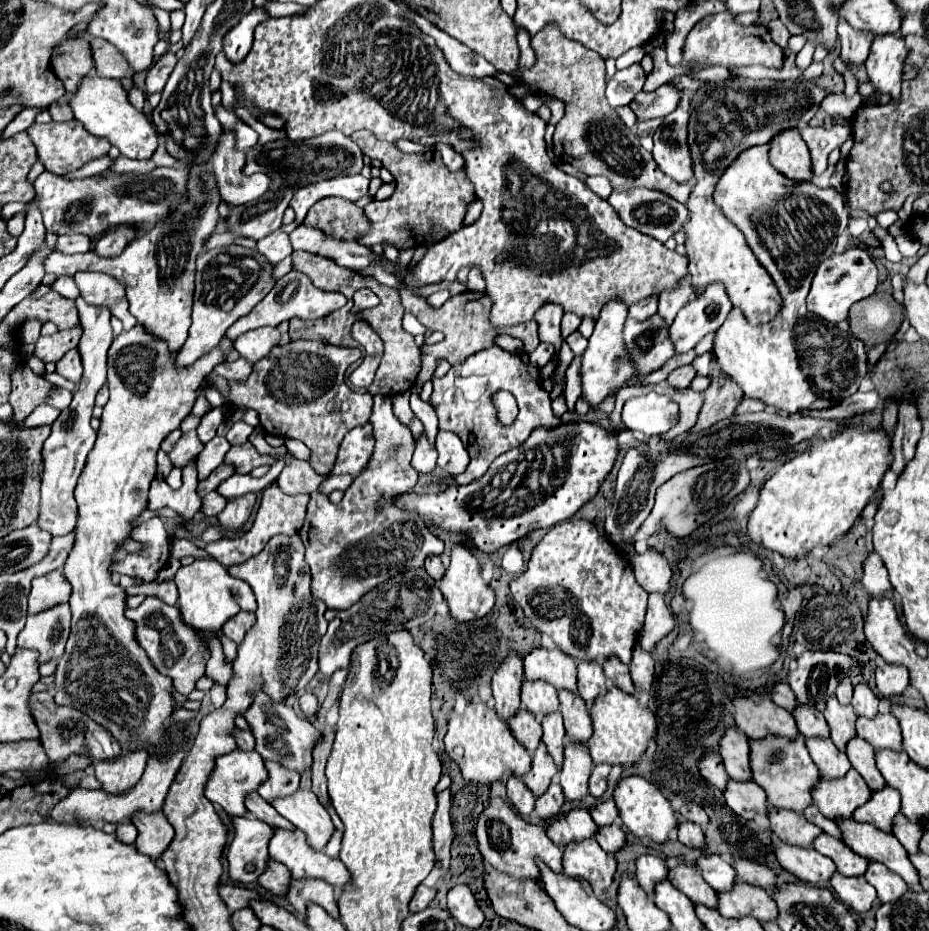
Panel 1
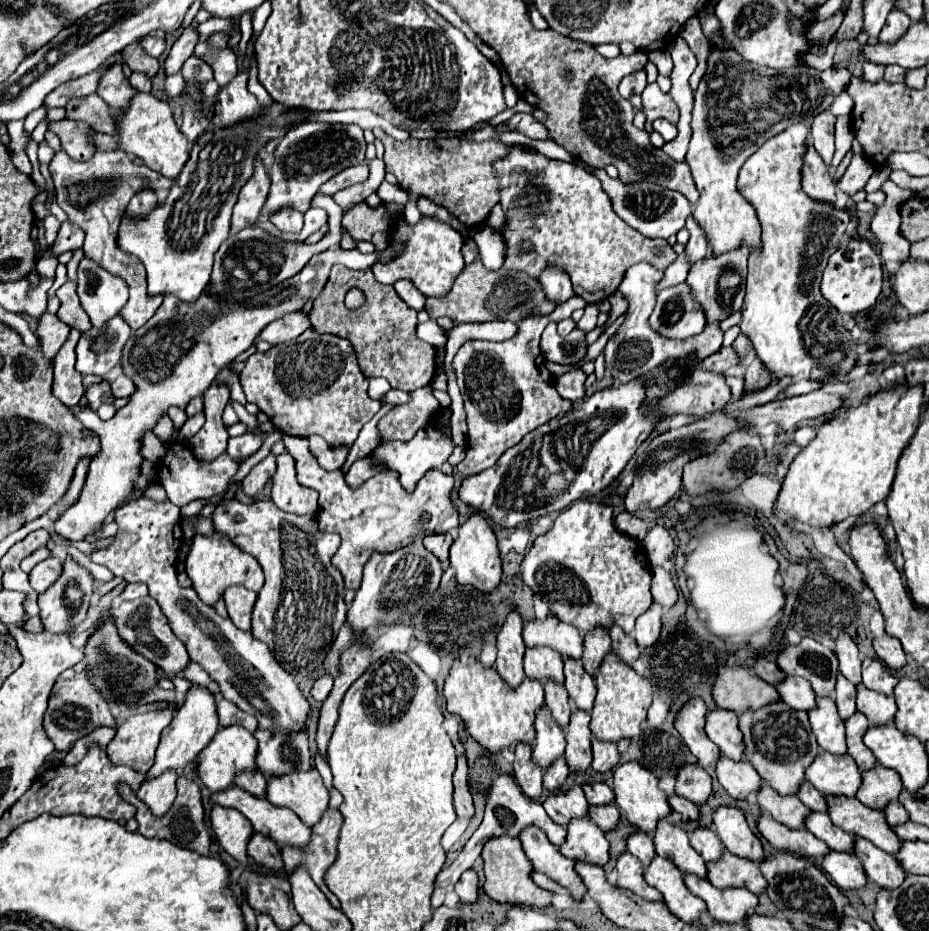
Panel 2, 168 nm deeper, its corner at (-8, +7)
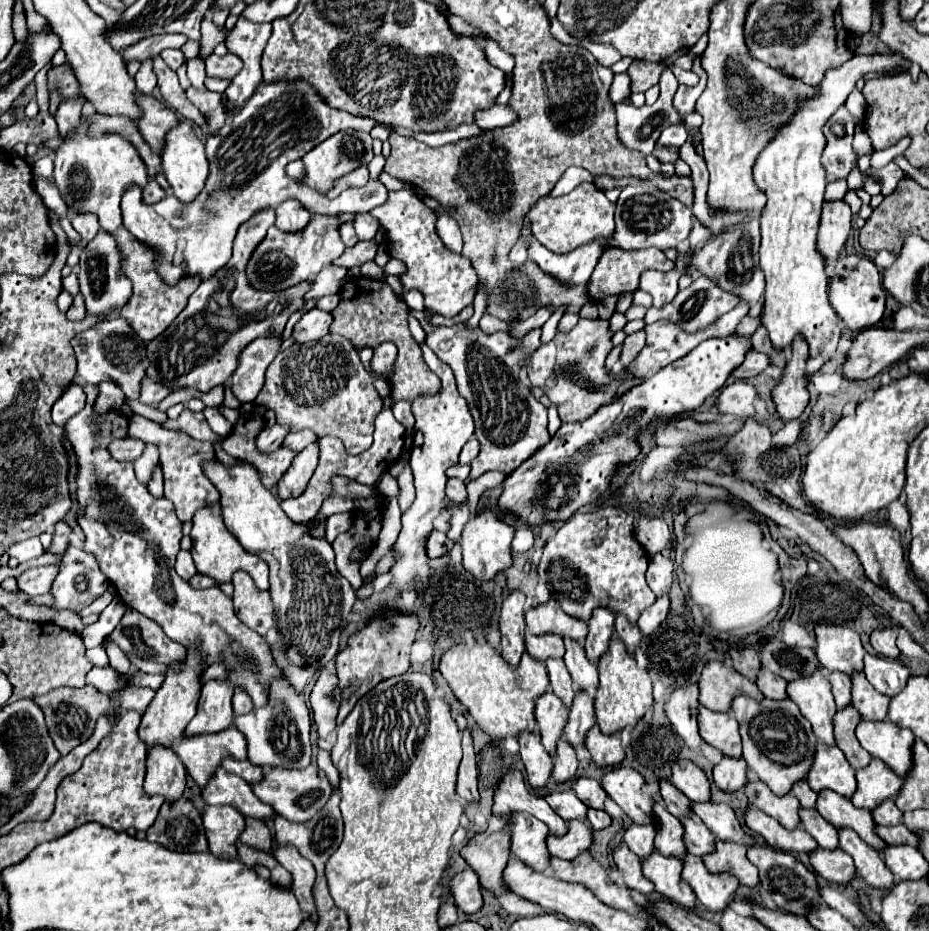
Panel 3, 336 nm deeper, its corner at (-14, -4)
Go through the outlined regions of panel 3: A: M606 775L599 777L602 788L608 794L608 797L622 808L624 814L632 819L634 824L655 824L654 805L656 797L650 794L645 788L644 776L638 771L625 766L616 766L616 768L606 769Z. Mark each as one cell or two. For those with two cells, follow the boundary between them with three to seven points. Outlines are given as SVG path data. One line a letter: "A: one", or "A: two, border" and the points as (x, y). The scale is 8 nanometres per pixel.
A: one

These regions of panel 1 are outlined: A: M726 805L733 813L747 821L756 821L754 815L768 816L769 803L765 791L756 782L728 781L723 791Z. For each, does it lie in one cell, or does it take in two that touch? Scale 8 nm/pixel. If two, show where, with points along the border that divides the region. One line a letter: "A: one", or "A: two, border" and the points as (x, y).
A: one

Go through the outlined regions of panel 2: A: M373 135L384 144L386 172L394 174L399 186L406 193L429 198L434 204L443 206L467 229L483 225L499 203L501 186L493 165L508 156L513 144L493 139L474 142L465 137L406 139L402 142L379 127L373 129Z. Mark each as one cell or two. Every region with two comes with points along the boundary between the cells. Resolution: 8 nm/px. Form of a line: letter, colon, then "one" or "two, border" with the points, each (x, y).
A: one

